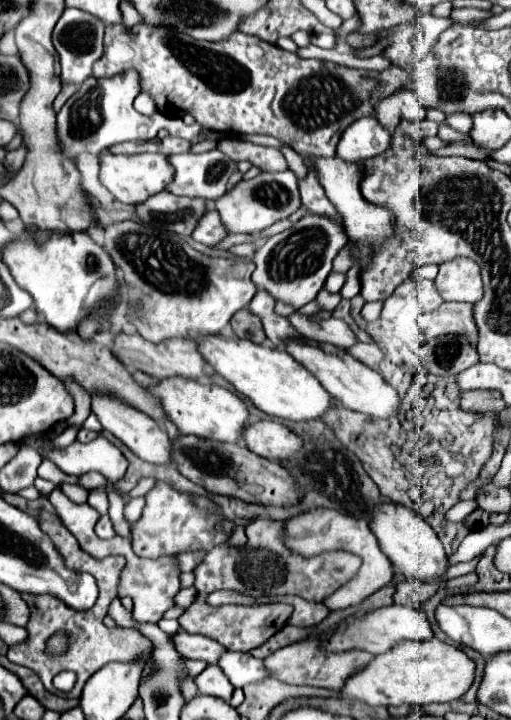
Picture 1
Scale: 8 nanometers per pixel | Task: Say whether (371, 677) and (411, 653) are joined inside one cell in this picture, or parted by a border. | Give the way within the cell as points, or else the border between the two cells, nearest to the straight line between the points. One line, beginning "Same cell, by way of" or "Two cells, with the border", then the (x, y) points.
Same cell, by way of (386, 660)

